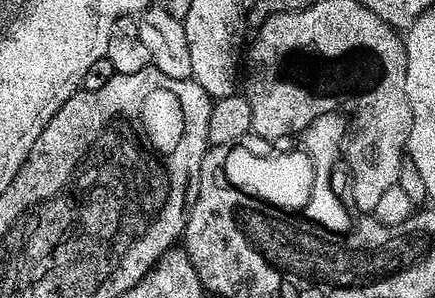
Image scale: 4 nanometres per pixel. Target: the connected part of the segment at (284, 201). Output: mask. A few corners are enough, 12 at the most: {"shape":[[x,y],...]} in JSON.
{"shape":[[237,144],[223,172],[241,190],[304,211],[313,165],[299,148],[257,156]]}

